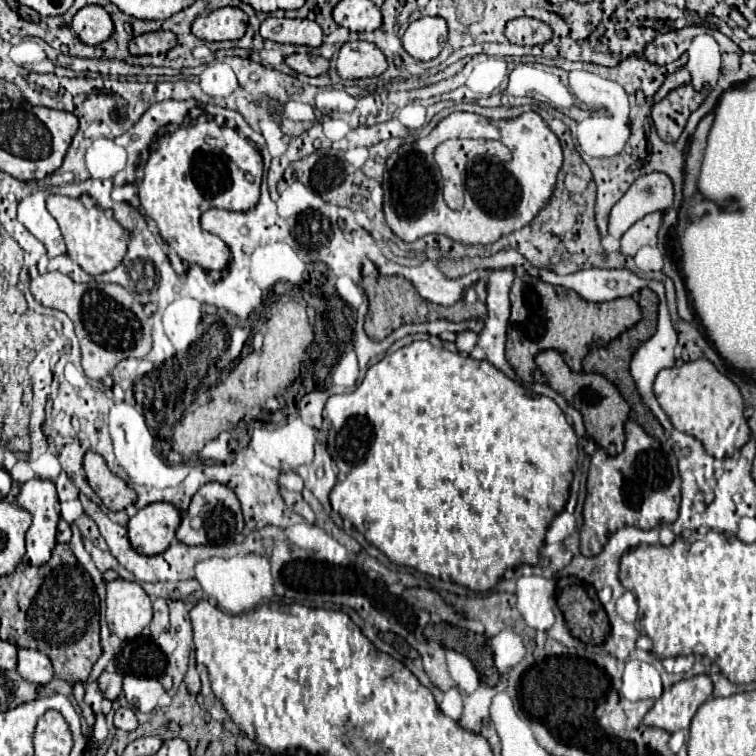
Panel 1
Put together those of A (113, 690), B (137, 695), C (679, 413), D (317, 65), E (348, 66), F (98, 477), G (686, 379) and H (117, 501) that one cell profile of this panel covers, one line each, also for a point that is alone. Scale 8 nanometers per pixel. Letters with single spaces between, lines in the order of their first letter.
A
B
C G
D
E
F H

